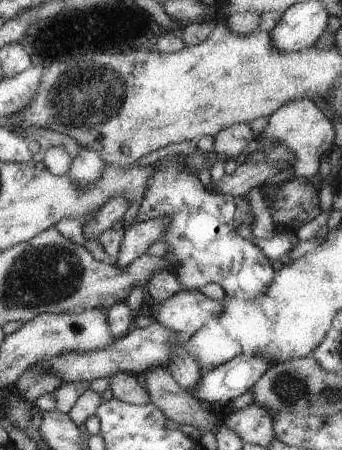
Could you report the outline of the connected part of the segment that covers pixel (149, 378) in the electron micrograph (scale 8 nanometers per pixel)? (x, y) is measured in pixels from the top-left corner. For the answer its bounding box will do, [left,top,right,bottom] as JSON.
[140,368,220,434]

